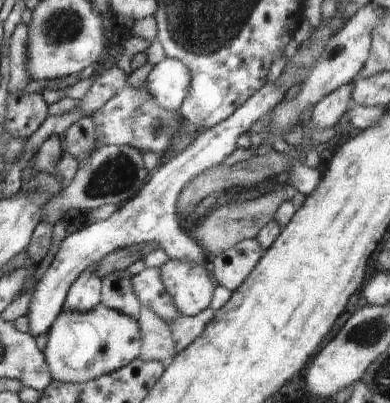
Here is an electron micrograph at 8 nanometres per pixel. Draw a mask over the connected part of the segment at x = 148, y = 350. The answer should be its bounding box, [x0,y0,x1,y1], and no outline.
[136,306,177,367]

